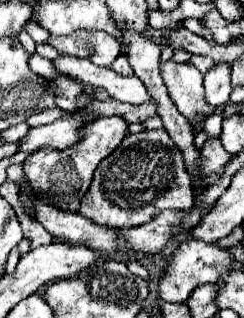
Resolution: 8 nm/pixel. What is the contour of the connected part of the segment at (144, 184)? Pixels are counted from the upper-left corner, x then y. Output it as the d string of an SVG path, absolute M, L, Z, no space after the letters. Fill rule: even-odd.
M164 128L160 130L144 130L138 134L128 134L118 150L106 158L106 162L98 164L98 170L94 172L90 190L82 196L78 214L90 218L92 222L98 222L102 226L114 226L114 228L132 228L142 226L150 222L158 212L174 208L174 210L190 210L194 204L192 198L192 184L190 176L186 172L182 152L176 148L172 138L166 134Z

